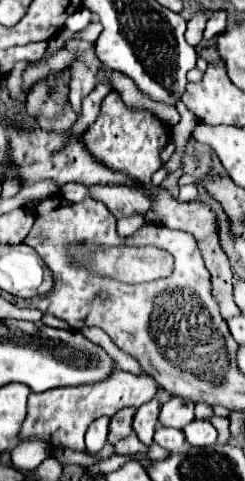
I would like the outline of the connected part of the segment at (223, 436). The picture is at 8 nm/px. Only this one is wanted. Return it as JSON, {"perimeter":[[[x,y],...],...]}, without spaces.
{"perimeter":[[[209,417],[207,421],[211,421],[215,427],[217,427],[218,441],[221,443],[227,443],[229,441],[229,420],[225,417]]]}

